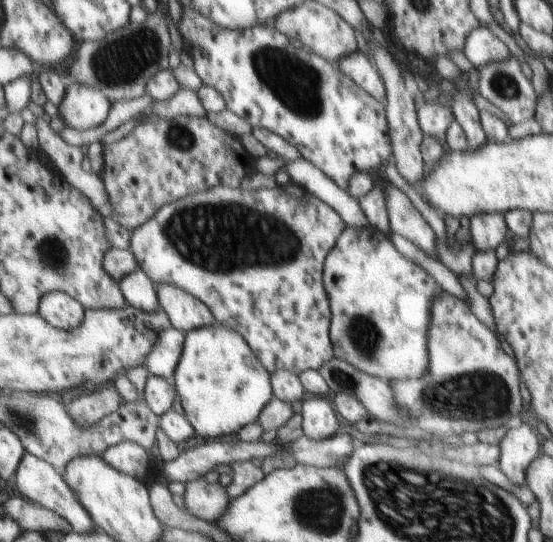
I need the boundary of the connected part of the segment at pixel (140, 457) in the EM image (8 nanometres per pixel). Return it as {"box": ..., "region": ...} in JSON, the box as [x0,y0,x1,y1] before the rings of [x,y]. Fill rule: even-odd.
{"box":[102,441,149,483],"region":[[[125,441],[110,446],[110,449],[102,457],[118,471],[133,475],[136,479],[145,483],[147,482],[147,479],[141,479],[141,476],[149,468],[149,456],[138,444]]]}

